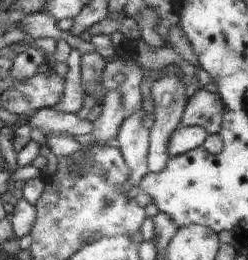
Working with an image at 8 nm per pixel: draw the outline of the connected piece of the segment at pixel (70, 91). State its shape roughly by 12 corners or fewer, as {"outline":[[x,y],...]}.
{"outline":[[71,49],[64,95],[52,107],[72,115],[84,107],[82,89],[82,56]]}

